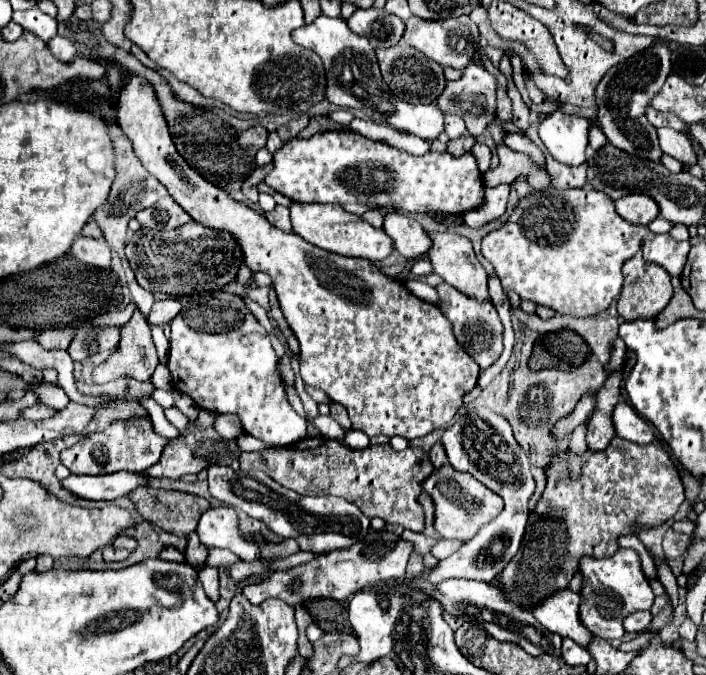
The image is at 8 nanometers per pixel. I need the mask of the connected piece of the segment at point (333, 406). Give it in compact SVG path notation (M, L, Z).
M330 402L330 416L332 416L344 430L350 430L350 428L352 428L352 424L350 424L350 420L348 420L348 414L344 412L344 406L340 406L340 404L336 404L336 402Z

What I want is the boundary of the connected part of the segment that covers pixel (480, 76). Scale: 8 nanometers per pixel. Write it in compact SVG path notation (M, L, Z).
M470 64L462 78L458 82L448 82L446 88L444 88L444 94L438 98L438 106L442 112L450 112L450 114L458 114L464 122L466 122L466 128L468 128L468 134L472 136L480 136L486 126L490 122L494 122L496 118L496 90L498 90L498 82L496 78L486 72L482 66L476 66L476 64Z

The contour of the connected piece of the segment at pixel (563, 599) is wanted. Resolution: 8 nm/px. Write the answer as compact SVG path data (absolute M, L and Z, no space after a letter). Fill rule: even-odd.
M566 588L564 592L556 592L552 600L544 600L544 604L540 604L540 608L534 608L532 614L550 632L560 634L562 638L572 638L582 648L588 648L594 634L584 628L578 606L580 596Z

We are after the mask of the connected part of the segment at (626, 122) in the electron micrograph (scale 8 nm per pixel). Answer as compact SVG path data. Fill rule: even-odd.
M656 40L652 48L632 56L624 64L612 68L598 84L598 126L606 134L608 142L632 156L660 162L662 150L658 144L656 128L646 120L644 110L650 104L652 96L660 92L666 82L666 76L672 70L670 50L664 40Z

